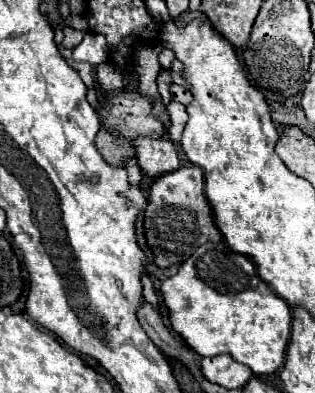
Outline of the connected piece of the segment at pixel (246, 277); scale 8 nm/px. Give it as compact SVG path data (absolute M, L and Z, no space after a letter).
M207 242L199 246L195 254L181 264L177 274L159 286L159 292L169 310L171 328L199 356L217 356L227 352L233 360L249 366L253 374L271 374L283 366L291 334L291 310L285 300L273 294L269 284L257 276L255 264L247 256L233 252L225 242Z

